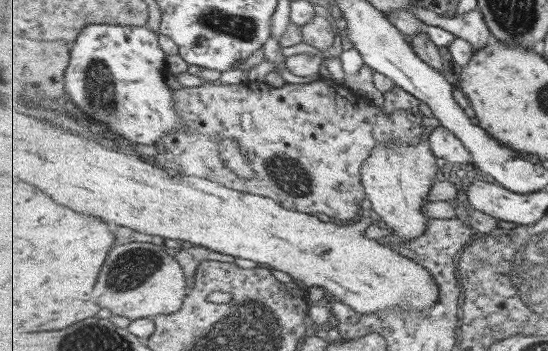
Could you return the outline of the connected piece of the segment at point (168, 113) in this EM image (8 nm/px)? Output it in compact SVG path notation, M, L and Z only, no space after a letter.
M94 24L84 27L78 35L75 45L71 50L71 62L66 70L66 91L68 93L67 99L70 99L75 103L76 107L83 111L88 118L92 118L106 126L106 129L110 129L112 133L117 134L122 139L127 139L131 143L140 143L140 145L153 145L158 143L162 137L166 137L168 133L174 133L178 129L184 129L186 131L186 123L182 120L182 113L176 109L176 101L174 101L174 91L168 85L166 81L166 74L168 69L168 63L166 63L166 53L162 51L160 43L158 43L158 30L150 30L148 26L123 26L120 24Z

